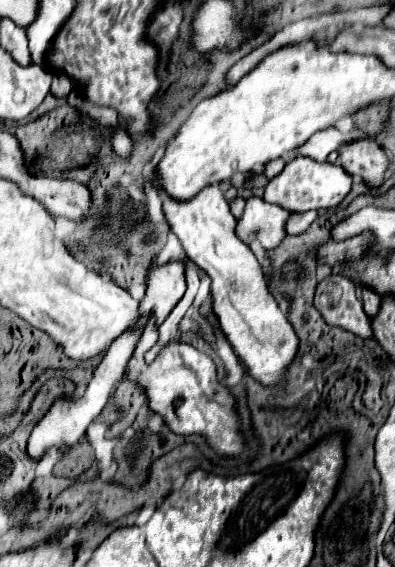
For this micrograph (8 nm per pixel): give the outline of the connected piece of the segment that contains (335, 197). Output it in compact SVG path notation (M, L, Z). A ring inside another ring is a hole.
M298 155L286 163L286 167L282 169L280 175L276 175L268 181L266 191L264 191L264 201L276 203L276 205L288 209L290 213L336 207L348 195L350 185L352 185L352 177L340 165L318 163L310 157Z

